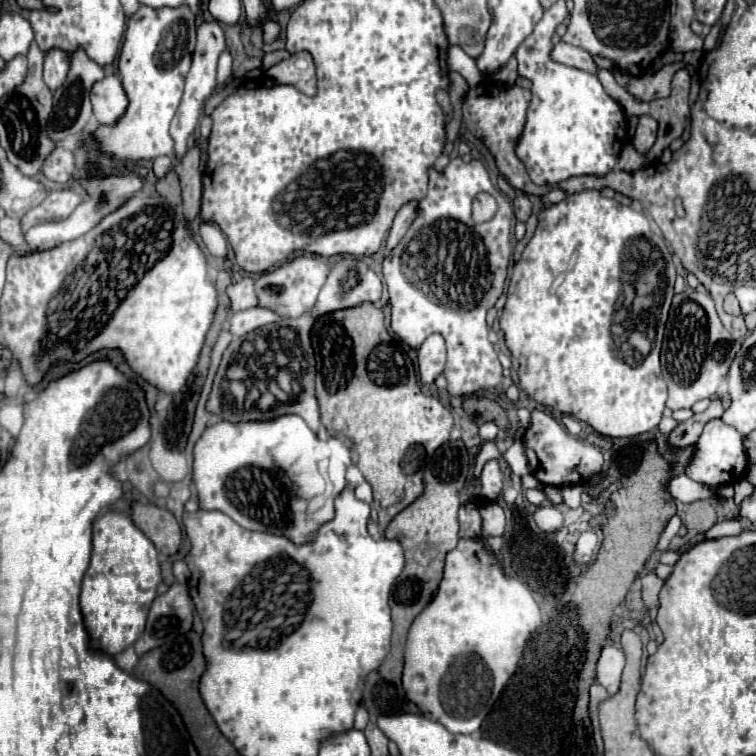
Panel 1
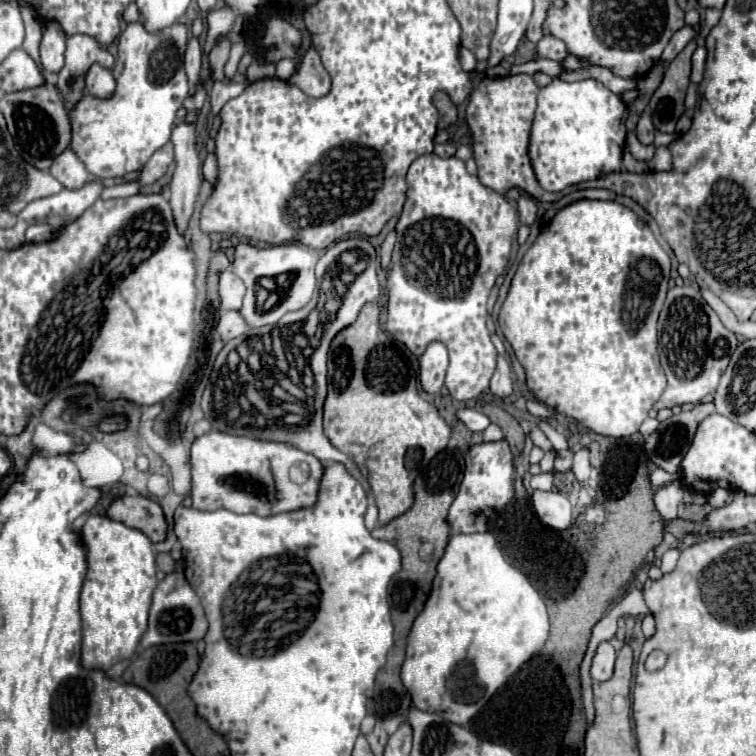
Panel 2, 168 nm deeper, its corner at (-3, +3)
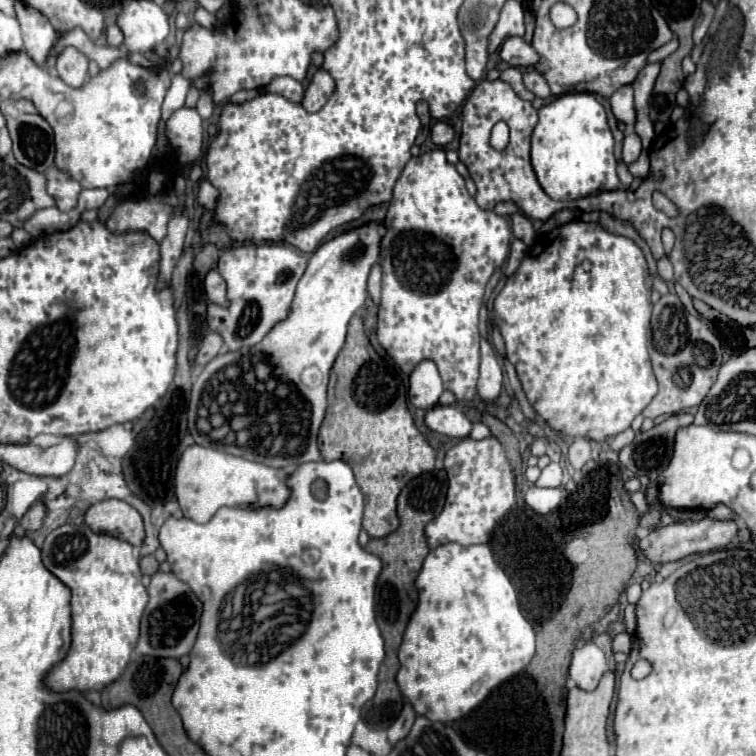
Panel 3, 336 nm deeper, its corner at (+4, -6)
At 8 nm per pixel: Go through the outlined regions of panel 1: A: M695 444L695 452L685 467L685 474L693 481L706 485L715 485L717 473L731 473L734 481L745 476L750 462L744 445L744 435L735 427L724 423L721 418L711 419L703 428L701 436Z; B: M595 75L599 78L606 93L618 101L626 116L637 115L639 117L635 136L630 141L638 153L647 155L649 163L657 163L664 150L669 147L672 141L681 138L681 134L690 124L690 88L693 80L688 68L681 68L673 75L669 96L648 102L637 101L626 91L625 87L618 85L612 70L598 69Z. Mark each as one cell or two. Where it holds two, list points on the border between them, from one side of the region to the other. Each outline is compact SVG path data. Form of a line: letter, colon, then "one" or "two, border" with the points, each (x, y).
A: one
B: two, border (638, 116), (648, 114), (657, 123), (656, 137), (647, 154)

